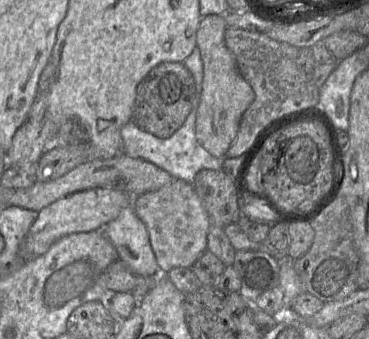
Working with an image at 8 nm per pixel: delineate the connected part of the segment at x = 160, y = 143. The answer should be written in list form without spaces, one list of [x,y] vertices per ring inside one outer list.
[[[195,47],[191,55],[183,63],[192,73],[196,85],[193,107],[183,126],[170,138],[160,139],[150,133],[142,131],[130,121],[122,128],[121,136],[123,140],[123,152],[126,155],[150,162],[167,171],[173,178],[182,179],[187,183],[193,184],[196,175],[202,170],[222,170],[225,158],[212,156],[196,139],[196,114],[203,86],[203,62],[199,48]]]

